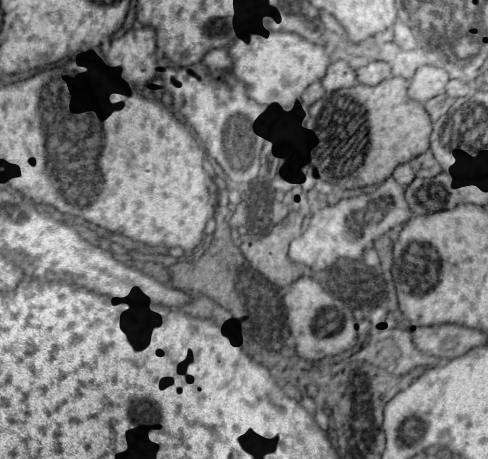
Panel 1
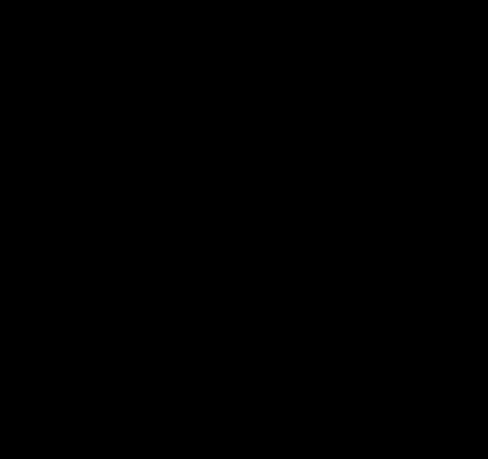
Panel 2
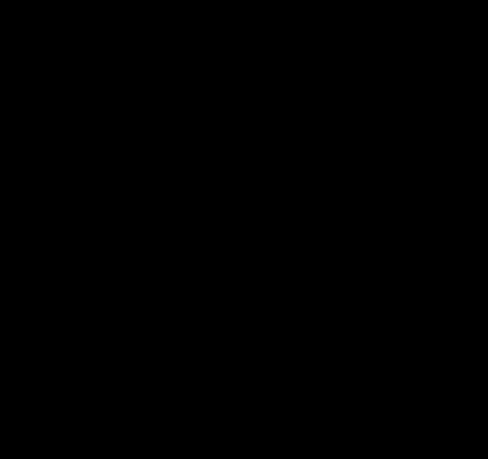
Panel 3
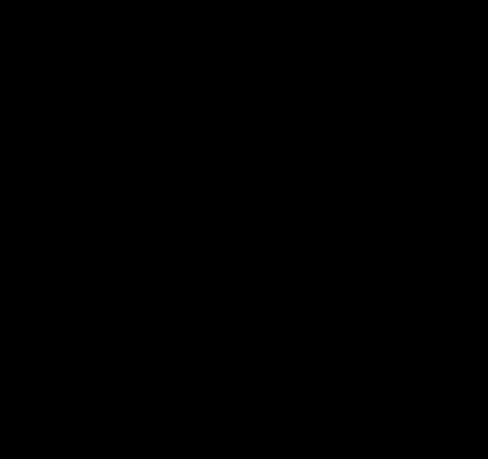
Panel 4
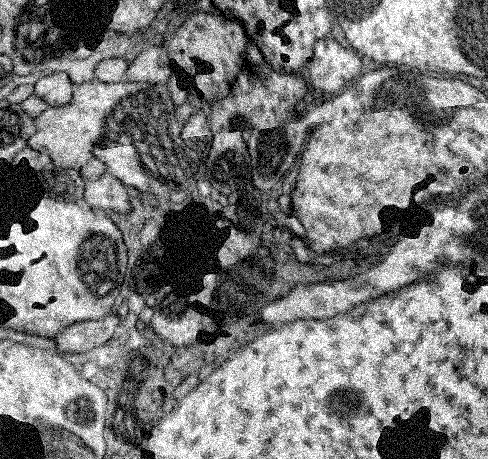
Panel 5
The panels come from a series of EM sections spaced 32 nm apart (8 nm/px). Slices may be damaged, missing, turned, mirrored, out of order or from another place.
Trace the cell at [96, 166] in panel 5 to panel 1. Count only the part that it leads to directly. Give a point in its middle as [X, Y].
[403, 175]

